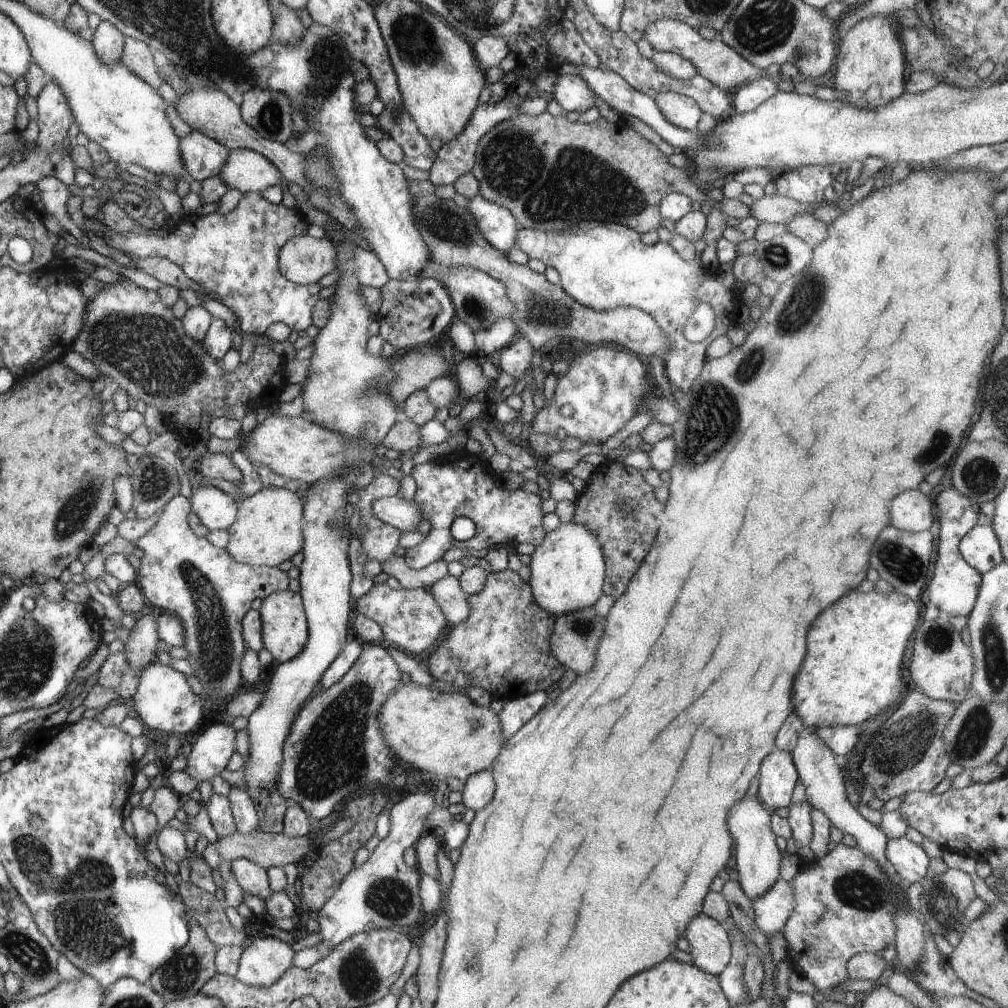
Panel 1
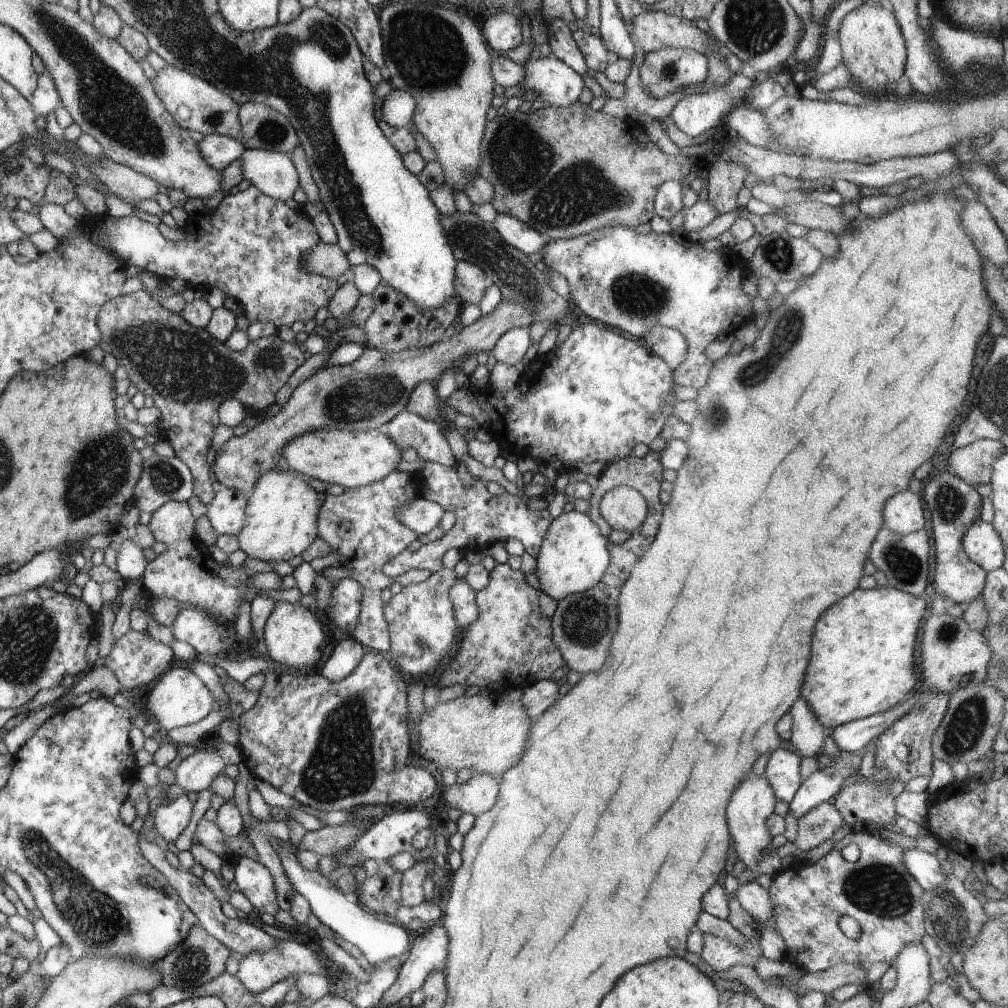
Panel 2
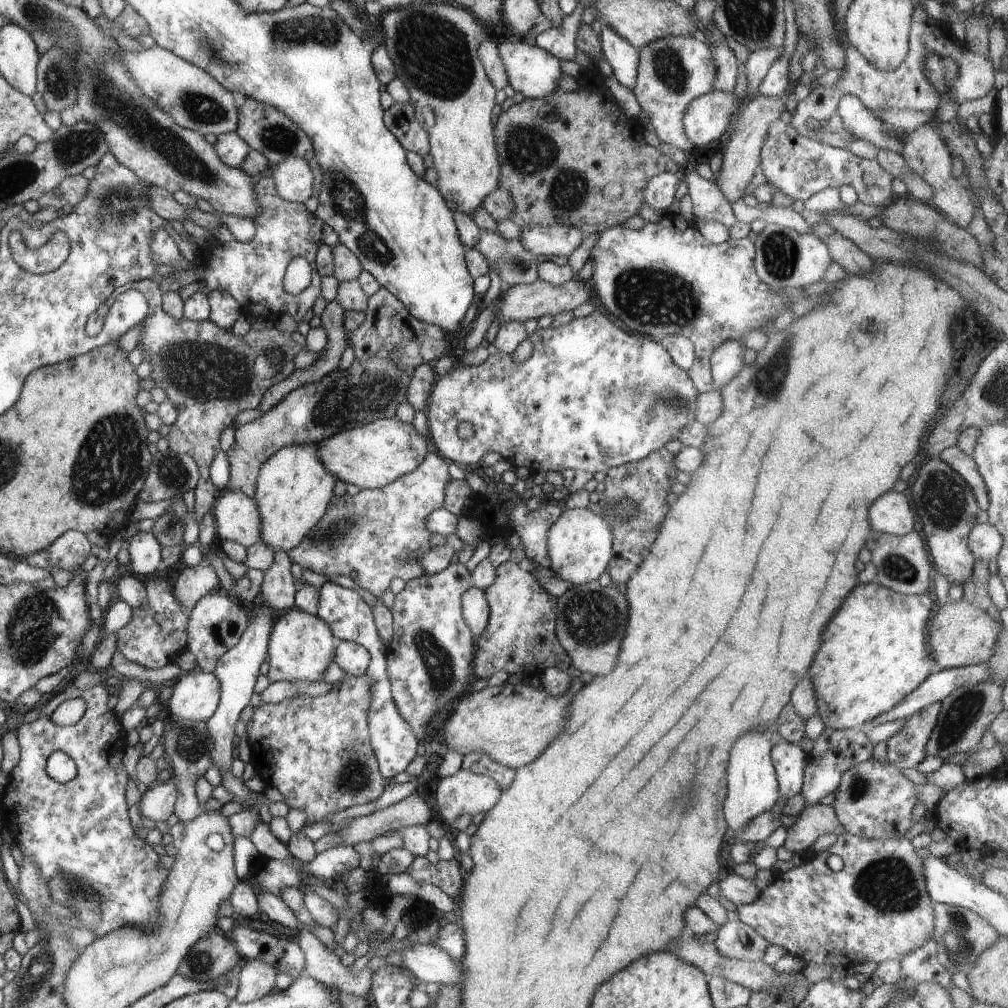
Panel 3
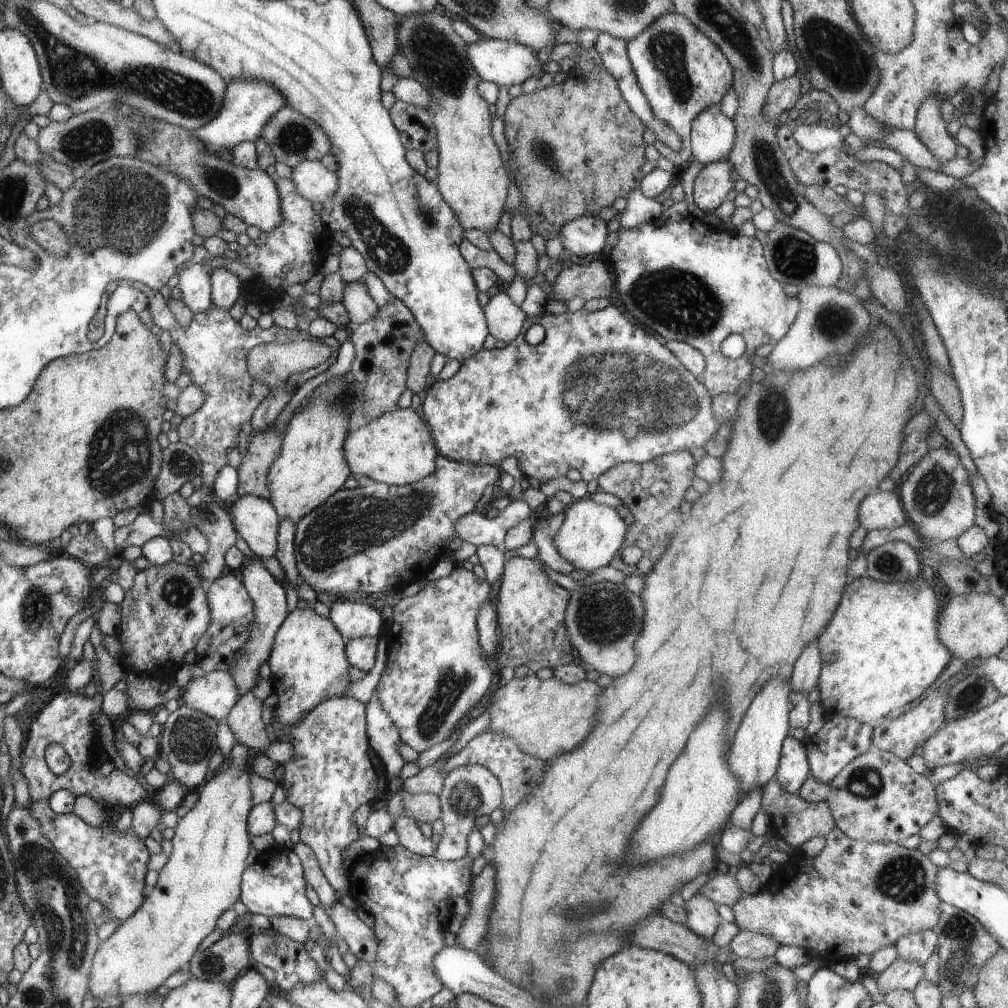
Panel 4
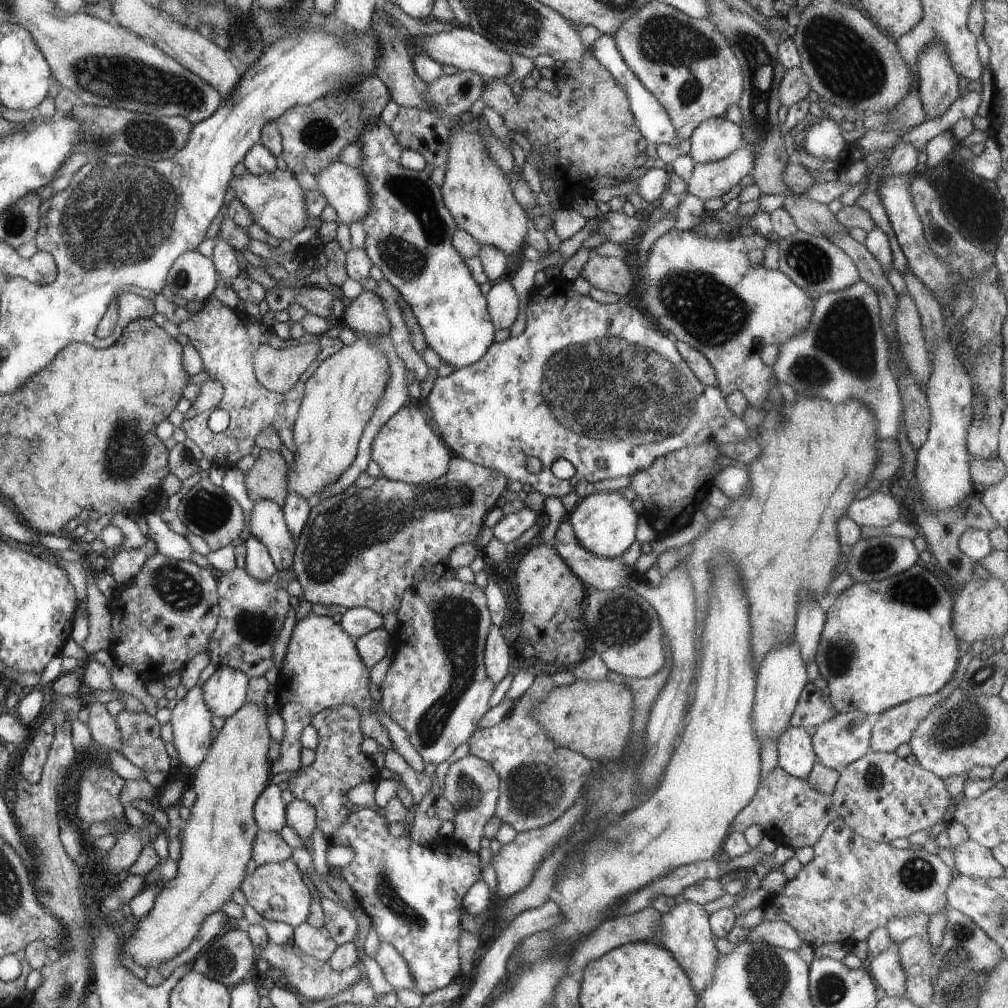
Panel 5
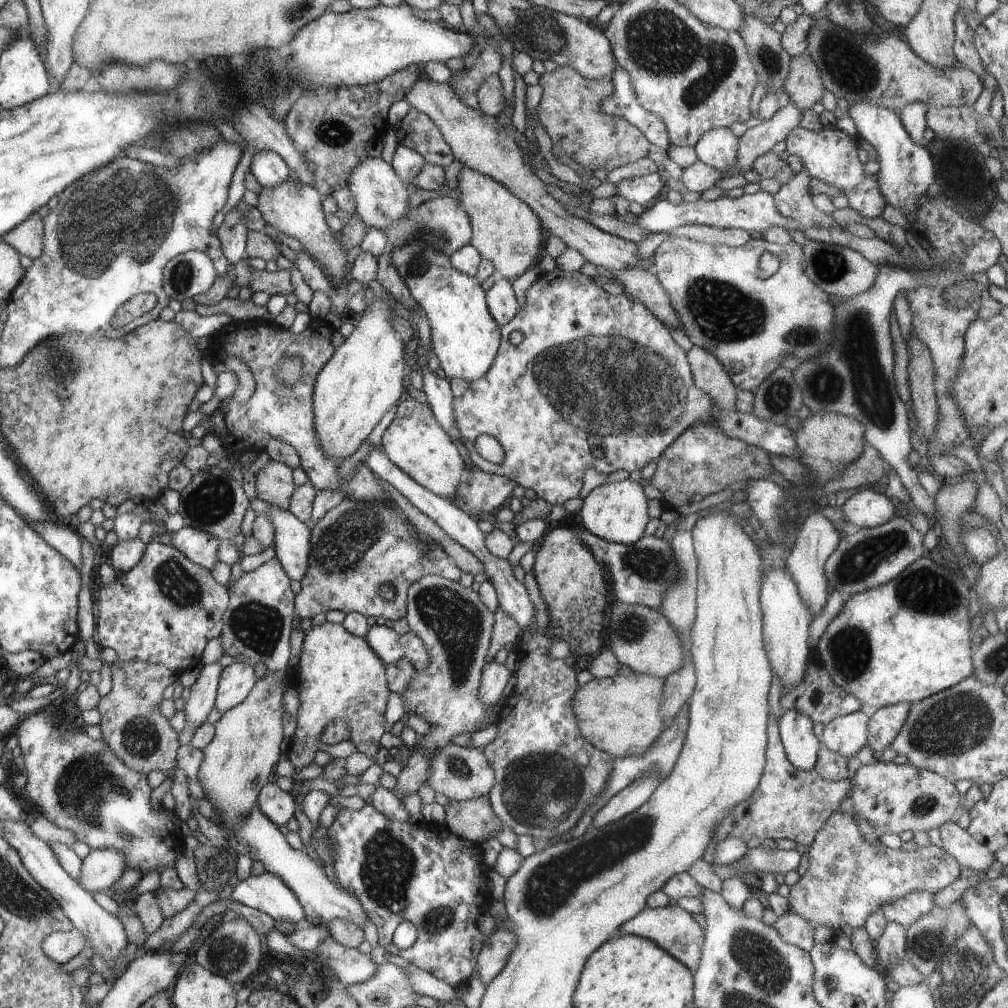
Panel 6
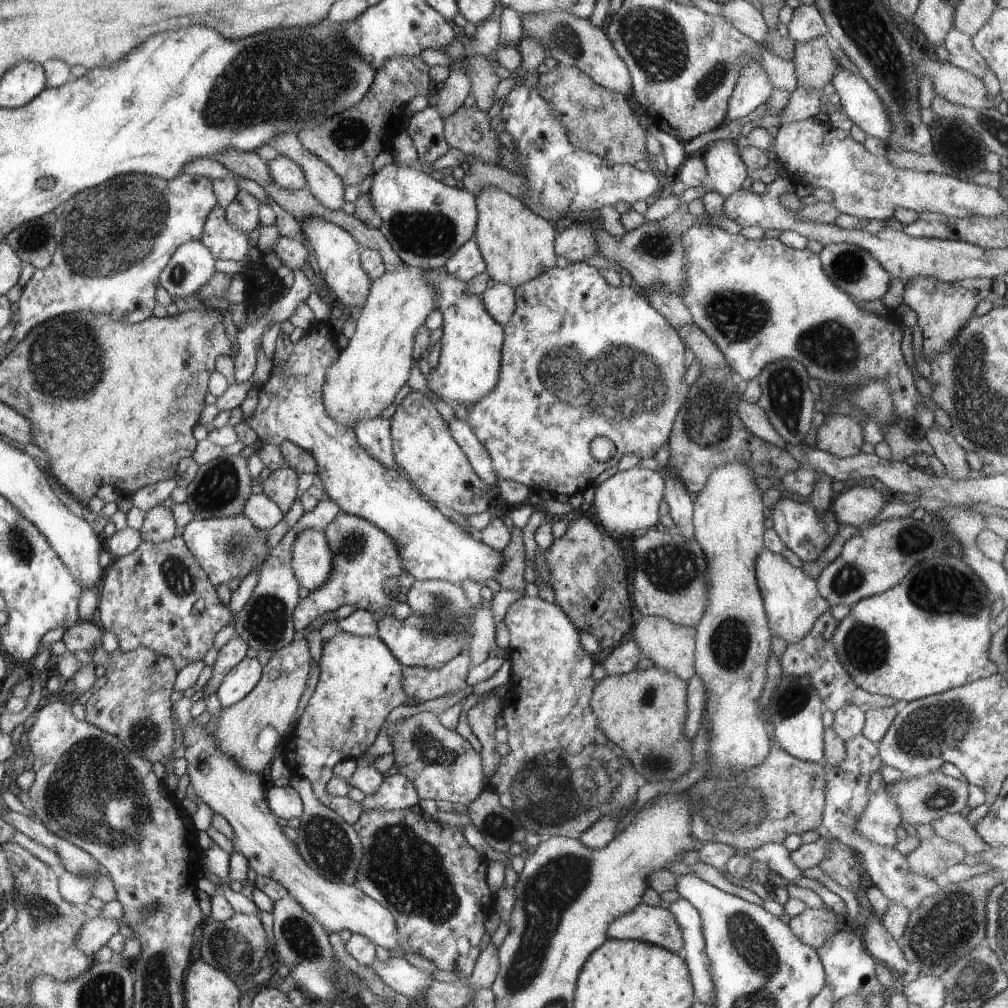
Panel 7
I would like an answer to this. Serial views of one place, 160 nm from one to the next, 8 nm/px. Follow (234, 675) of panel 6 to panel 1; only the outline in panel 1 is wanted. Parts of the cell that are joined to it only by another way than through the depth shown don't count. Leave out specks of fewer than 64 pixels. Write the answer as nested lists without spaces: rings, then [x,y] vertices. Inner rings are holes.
[[[160,663],[144,668],[140,676],[138,690],[134,694],[134,716],[146,728],[146,731],[161,730],[169,735],[175,734],[182,737],[190,732],[202,718],[204,718],[204,704],[202,700],[190,690],[184,674],[176,672],[170,666]]]

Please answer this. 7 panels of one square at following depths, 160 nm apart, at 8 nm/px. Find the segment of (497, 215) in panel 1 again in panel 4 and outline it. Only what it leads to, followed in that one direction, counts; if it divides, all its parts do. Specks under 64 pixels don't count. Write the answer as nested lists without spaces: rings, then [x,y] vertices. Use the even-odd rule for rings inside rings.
[[[578,217],[567,222],[560,230],[563,250],[575,256],[600,254],[608,238],[606,222],[596,217]]]

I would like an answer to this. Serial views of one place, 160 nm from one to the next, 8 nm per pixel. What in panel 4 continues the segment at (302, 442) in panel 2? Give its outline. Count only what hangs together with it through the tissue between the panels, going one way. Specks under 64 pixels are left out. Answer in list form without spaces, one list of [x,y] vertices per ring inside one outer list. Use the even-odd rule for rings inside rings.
[[[410,407],[386,412],[377,419],[368,421],[365,426],[361,426],[355,431],[350,431],[346,435],[344,444],[345,461],[354,476],[368,476],[368,478],[377,483],[384,483],[390,486],[412,485],[426,478],[426,475],[434,472],[439,456],[439,450],[433,441],[428,424],[426,424],[420,412],[415,412]]]

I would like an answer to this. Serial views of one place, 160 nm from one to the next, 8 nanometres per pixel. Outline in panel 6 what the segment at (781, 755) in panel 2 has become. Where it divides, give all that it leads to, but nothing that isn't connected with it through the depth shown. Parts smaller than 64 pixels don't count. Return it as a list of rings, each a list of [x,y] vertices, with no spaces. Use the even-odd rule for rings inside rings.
[[[784,711],[778,724],[790,764],[801,771],[814,769],[820,738],[813,733],[812,721],[798,711]]]

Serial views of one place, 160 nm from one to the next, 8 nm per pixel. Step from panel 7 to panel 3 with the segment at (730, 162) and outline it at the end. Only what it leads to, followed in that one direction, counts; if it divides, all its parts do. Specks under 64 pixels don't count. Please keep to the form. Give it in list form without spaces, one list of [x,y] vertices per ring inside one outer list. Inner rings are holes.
[[[708,91],[692,99],[686,106],[682,124],[694,147],[719,145],[720,136],[729,128],[732,114],[740,106],[734,91]]]

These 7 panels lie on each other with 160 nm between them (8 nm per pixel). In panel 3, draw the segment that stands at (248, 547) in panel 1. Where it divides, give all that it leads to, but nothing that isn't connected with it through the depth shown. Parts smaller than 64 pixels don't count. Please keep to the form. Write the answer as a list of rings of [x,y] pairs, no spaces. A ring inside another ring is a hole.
[[[314,442],[285,446],[261,466],[253,499],[259,512],[260,539],[274,551],[288,552],[296,549],[325,516],[335,496],[333,488],[338,479],[317,459],[317,446]]]

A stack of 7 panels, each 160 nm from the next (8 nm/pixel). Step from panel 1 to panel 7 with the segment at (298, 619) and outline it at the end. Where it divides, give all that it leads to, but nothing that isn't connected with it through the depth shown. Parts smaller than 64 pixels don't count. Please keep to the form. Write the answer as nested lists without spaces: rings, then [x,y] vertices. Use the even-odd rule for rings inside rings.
[[[338,630],[337,633],[332,636],[332,638],[323,640],[319,668],[320,676],[318,678],[318,683],[314,693],[312,694],[310,700],[308,700],[308,705],[306,708],[304,708],[304,712],[302,712],[296,727],[293,728],[294,730],[288,738],[288,742],[283,744],[283,751],[281,754],[285,760],[285,764],[290,768],[293,774],[296,774],[304,779],[308,779],[311,782],[311,787],[314,789],[316,798],[318,798],[318,800],[320,800],[324,806],[331,808],[334,812],[337,812],[348,824],[353,825],[360,818],[360,815],[364,810],[362,804],[360,802],[356,802],[356,800],[352,800],[352,798],[348,798],[348,796],[330,796],[326,792],[325,788],[328,782],[332,780],[332,769],[338,762],[350,759],[357,760],[360,758],[360,756],[362,756],[362,754],[364,754],[364,752],[366,752],[366,750],[368,750],[368,748],[370,748],[370,746],[372,746],[372,744],[374,744],[376,737],[380,732],[380,728],[382,728],[382,724],[384,724],[386,717],[388,714],[390,714],[390,711],[393,708],[396,708],[396,706],[402,706],[402,704],[412,706],[410,703],[407,703],[407,700],[409,699],[408,695],[403,691],[402,685],[400,684],[401,672],[404,666],[398,662],[398,659],[390,652],[390,649],[378,637],[363,637]]]

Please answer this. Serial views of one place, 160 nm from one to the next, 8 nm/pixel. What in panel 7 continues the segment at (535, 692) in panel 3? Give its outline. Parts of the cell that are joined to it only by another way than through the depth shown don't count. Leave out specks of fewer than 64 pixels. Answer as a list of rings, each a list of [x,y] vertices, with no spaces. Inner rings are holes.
[[[654,665],[646,670],[634,669],[626,674],[606,675],[592,691],[590,708],[594,711],[598,728],[604,736],[618,745],[626,758],[632,762],[632,769],[644,778],[644,782],[684,780],[690,770],[692,741],[685,734],[687,709],[687,682],[673,672]]]

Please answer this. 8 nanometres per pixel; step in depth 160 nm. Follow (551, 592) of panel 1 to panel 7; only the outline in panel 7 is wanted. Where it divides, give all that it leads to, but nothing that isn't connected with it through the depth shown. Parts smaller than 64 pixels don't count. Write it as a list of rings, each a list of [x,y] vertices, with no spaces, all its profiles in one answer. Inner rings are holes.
[[[637,466],[621,471],[602,482],[595,489],[592,505],[596,510],[598,524],[613,537],[627,537],[636,530],[648,530],[660,526],[658,507],[665,489],[664,476],[659,470],[640,469]]]

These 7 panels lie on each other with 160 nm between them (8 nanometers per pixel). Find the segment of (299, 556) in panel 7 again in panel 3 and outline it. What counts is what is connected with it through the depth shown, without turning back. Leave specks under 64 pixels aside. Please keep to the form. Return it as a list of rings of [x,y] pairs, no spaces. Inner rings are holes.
[[[227,489],[213,507],[219,541],[238,541],[246,548],[261,541],[259,512],[253,498],[243,492]]]

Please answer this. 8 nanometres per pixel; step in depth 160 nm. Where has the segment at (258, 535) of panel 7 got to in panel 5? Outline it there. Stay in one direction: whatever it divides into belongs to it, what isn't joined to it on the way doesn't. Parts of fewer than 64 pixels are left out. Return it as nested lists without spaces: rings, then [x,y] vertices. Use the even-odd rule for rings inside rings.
[[[158,511],[146,514],[147,539],[156,544],[156,550],[162,556],[177,561],[190,561],[190,554],[193,551],[190,542],[186,537],[170,530],[160,515]]]

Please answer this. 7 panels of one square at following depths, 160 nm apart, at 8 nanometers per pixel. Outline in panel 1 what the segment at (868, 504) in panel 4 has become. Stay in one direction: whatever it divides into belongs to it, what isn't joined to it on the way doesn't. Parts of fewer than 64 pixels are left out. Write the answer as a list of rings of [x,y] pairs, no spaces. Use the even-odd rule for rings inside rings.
[[[908,490],[898,494],[890,504],[892,524],[904,531],[920,533],[929,530],[934,522],[934,504],[920,490]]]

